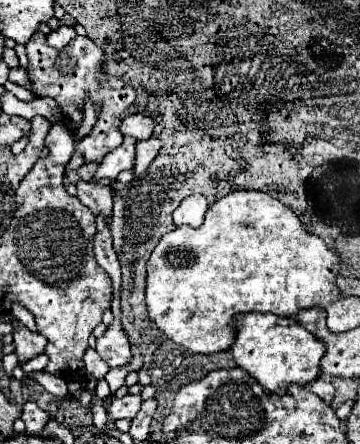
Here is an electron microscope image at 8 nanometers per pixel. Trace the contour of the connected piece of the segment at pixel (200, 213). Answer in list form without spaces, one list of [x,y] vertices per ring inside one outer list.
[[[188,195],[180,205],[178,209],[174,211],[174,225],[180,227],[180,225],[190,225],[190,227],[198,227],[202,225],[204,221],[204,213],[208,211],[208,203],[206,203],[206,197],[202,195]]]

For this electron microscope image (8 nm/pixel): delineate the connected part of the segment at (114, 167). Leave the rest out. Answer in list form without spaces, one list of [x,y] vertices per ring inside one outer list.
[[[124,137],[122,145],[116,147],[112,153],[108,153],[104,157],[104,161],[100,163],[100,167],[94,175],[96,181],[100,181],[102,177],[114,181],[120,171],[132,169],[134,167],[134,145],[136,145],[136,141],[132,137]]]

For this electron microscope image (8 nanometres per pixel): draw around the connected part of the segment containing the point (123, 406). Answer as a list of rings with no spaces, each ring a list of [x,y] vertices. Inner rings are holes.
[[[126,395],[122,399],[114,399],[112,405],[108,407],[108,417],[112,419],[134,419],[138,409],[142,405],[140,395]]]

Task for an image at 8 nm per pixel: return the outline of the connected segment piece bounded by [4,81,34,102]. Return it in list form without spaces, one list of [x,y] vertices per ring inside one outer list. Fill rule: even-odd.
[[[7,81],[4,87],[21,101],[29,102],[34,99],[34,95],[29,90],[11,81]]]

